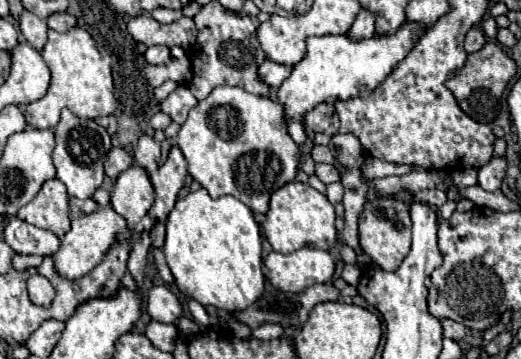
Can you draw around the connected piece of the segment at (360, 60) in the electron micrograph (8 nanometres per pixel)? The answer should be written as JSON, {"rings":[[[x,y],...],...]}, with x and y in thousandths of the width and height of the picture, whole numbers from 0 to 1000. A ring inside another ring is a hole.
{"rings":[[[779,61],[756,100],[718,100],[691,117],[676,117],[668,100],[599,100],[587,111],[587,156],[564,178],[560,206],[537,234],[530,273],[545,295],[549,334],[580,340],[583,318],[614,284],[641,290],[645,279],[668,279],[679,267],[706,267],[737,217],[760,189],[760,178],[798,123],[798,106],[814,84],[802,67]]]}

